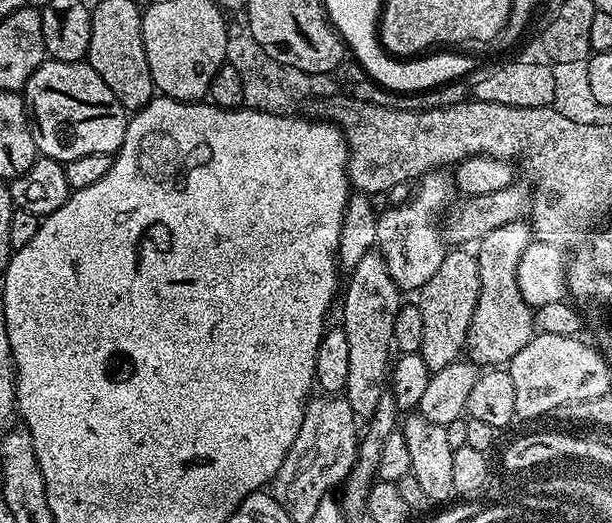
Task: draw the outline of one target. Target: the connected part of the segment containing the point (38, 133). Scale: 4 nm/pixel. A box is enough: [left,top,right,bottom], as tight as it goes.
[23,59,127,164]

